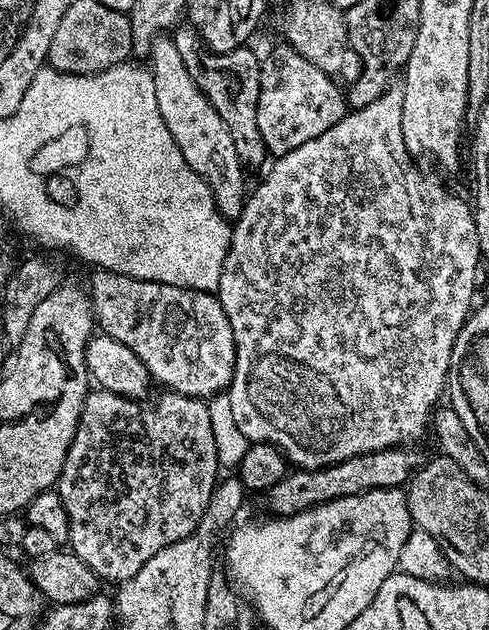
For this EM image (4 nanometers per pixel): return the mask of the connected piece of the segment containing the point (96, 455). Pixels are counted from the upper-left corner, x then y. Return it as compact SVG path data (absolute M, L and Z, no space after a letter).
M100 388L90 389L85 395L85 403L79 416L79 424L75 436L71 440L71 448L67 452L67 460L63 460L61 475L57 477L56 492L61 497L63 508L69 517L69 540L68 549L87 564L101 580L120 584L131 580L155 552L163 552L171 544L183 540L183 536L190 534L199 524L199 520L205 515L207 504L211 500L213 487L219 481L219 467L217 464L217 449L215 448L215 432L211 432L211 412L209 403L204 398L192 398L172 392L161 392L157 399L138 400L135 398L124 398L113 394L110 390Z

